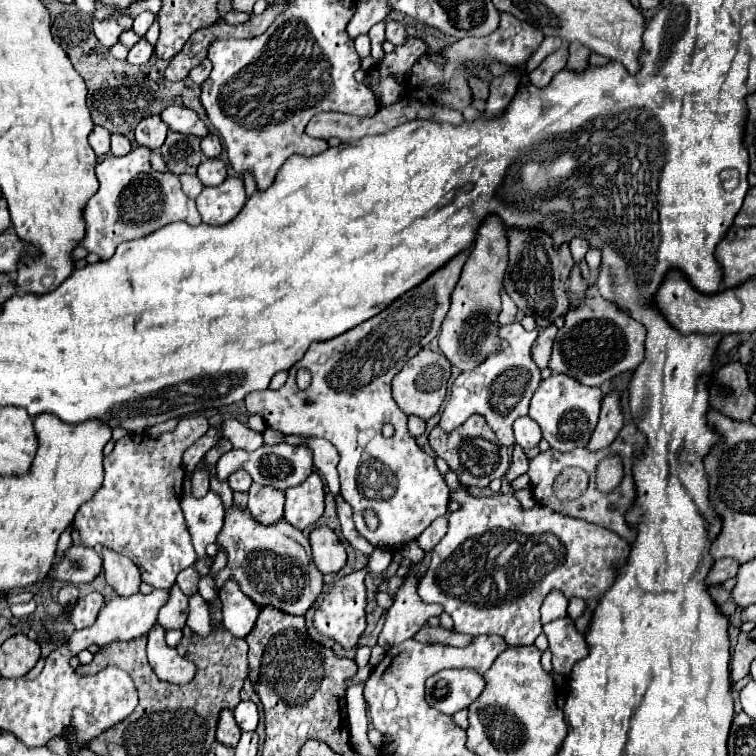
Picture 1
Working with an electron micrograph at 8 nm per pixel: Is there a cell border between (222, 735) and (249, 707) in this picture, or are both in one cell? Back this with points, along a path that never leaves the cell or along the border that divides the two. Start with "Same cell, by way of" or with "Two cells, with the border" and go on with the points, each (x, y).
Two cells, with the border (233, 709), (233, 715), (235, 716), (238, 726), (240, 726), (241, 728), (241, 733)

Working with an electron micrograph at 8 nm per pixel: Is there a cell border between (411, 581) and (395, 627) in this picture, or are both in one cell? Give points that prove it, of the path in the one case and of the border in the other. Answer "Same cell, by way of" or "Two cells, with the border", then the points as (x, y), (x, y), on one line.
Same cell, by way of (409, 606)

